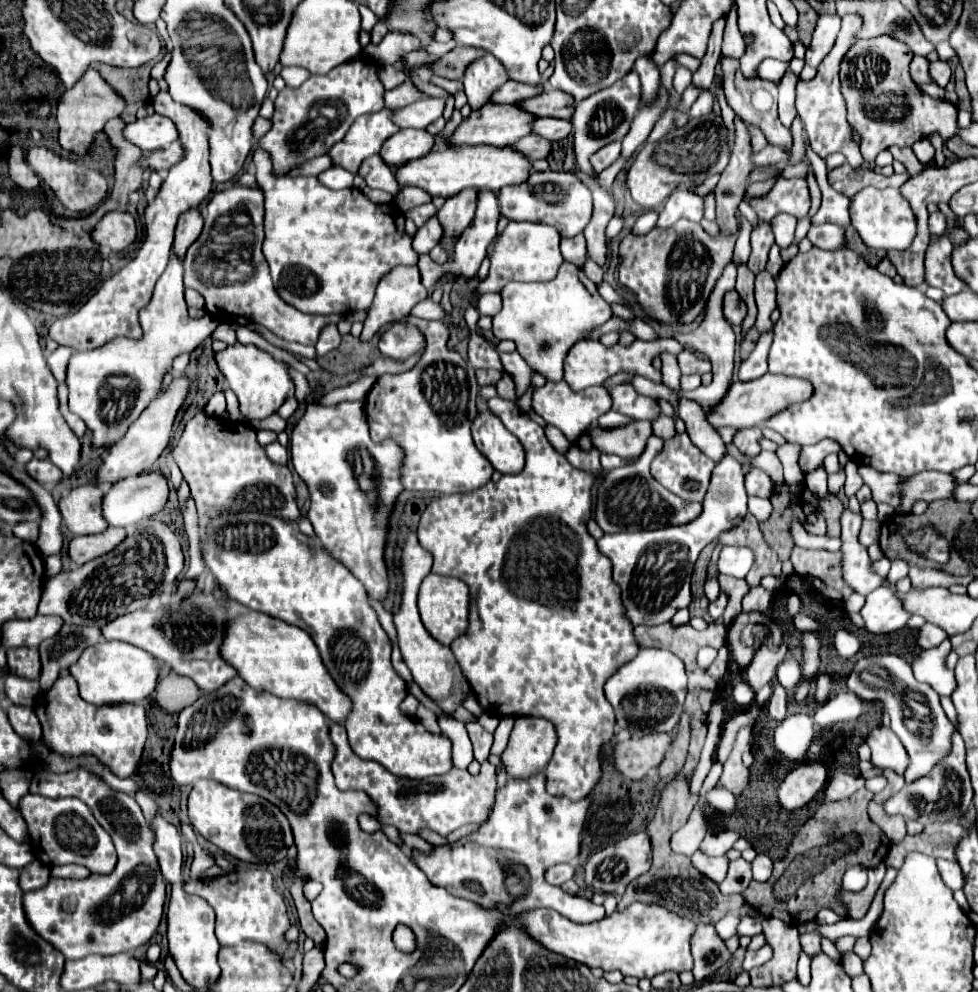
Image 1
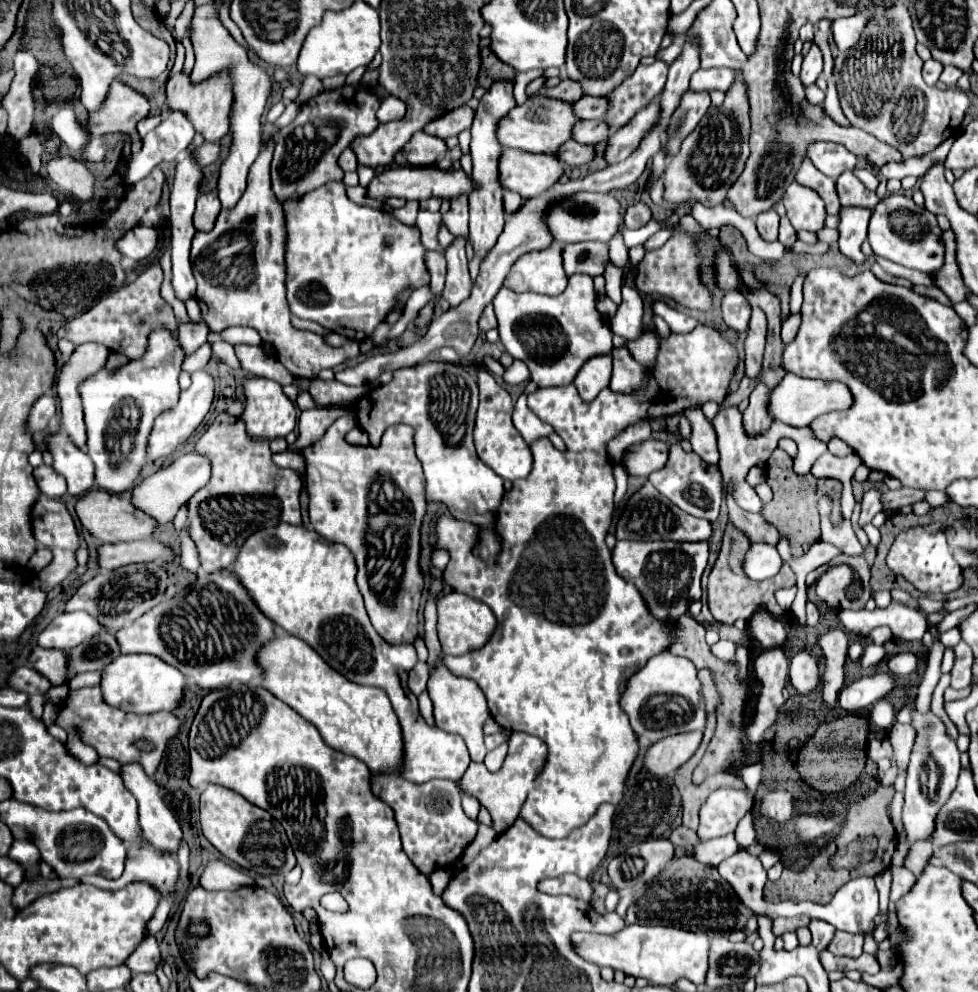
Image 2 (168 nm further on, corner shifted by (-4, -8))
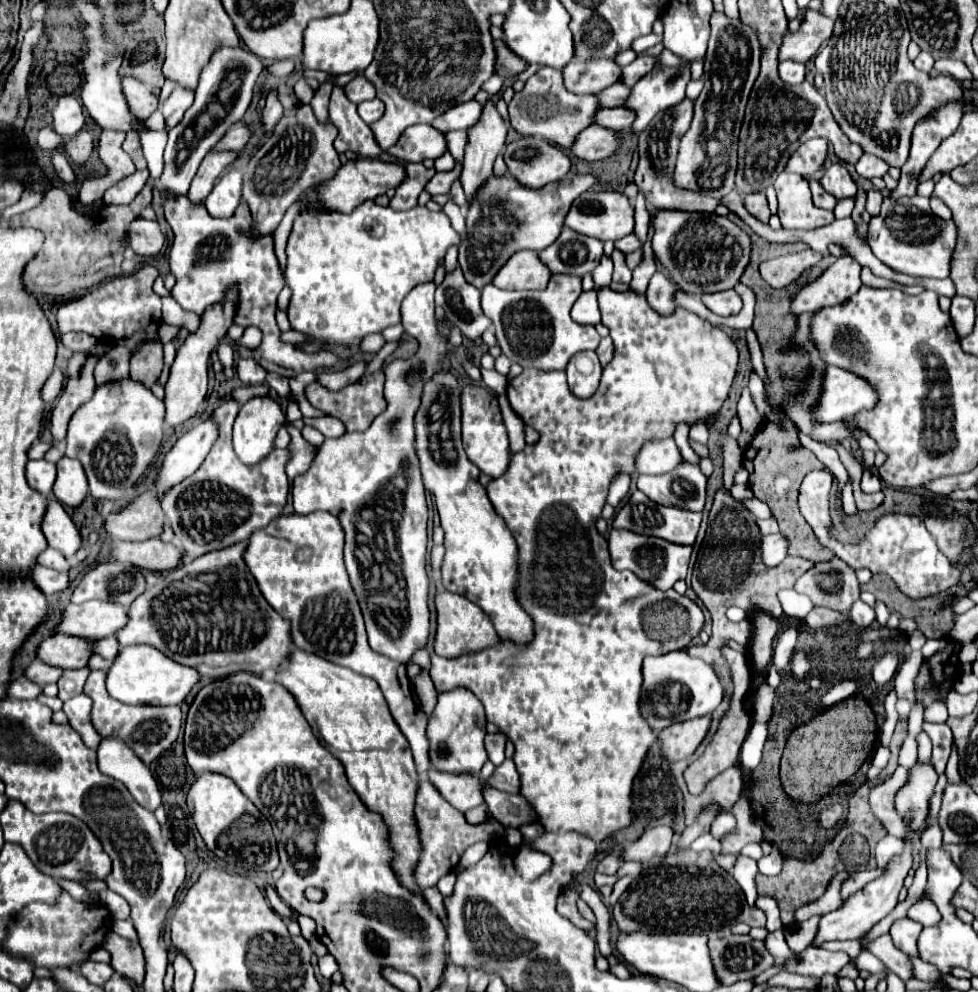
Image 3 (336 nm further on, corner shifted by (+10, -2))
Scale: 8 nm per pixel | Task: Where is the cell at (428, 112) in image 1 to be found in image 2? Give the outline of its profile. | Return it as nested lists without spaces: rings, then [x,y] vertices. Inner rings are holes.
[[[460,107],[460,109],[452,109],[452,113],[444,113],[444,117],[436,117],[436,121],[430,121],[424,127],[424,131],[428,135],[446,139],[468,129],[472,125],[472,119],[474,119],[474,111],[470,107]]]

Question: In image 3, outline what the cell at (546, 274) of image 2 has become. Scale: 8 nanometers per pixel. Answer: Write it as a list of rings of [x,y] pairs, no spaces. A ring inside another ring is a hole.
[[[518,251],[496,273],[494,285],[498,289],[542,289],[548,285],[552,273],[538,259],[536,251]]]

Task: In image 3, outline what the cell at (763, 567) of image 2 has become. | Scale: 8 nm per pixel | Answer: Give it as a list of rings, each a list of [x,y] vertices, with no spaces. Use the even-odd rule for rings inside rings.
[[[782,533],[762,537],[762,559],[770,567],[778,567],[788,557],[788,539]]]

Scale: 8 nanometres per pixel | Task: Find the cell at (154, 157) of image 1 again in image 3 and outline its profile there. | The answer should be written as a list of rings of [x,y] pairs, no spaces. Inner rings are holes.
[[[238,121],[238,123],[234,123],[234,125],[228,129],[228,133],[226,133],[224,139],[214,147],[214,151],[230,151],[230,149],[242,151],[242,149],[248,145],[250,135],[252,135],[252,133],[250,133],[248,125],[246,125],[244,121]]]

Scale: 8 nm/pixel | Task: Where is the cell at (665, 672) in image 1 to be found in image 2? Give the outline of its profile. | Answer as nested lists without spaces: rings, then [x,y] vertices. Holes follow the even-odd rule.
[[[668,651],[648,659],[648,663],[628,679],[626,689],[620,695],[620,707],[628,715],[640,743],[652,745],[674,733],[702,731],[706,725],[700,681],[696,677],[694,663]]]

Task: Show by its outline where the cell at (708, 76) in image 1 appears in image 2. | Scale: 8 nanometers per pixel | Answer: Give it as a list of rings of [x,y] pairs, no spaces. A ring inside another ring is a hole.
[[[688,91],[688,93],[684,93],[682,103],[674,111],[674,115],[670,119],[670,127],[666,131],[666,135],[668,135],[666,149],[668,149],[670,157],[678,153],[682,139],[694,131],[694,127],[700,123],[700,119],[708,111],[708,107],[710,107],[710,91],[698,91],[698,93]]]

